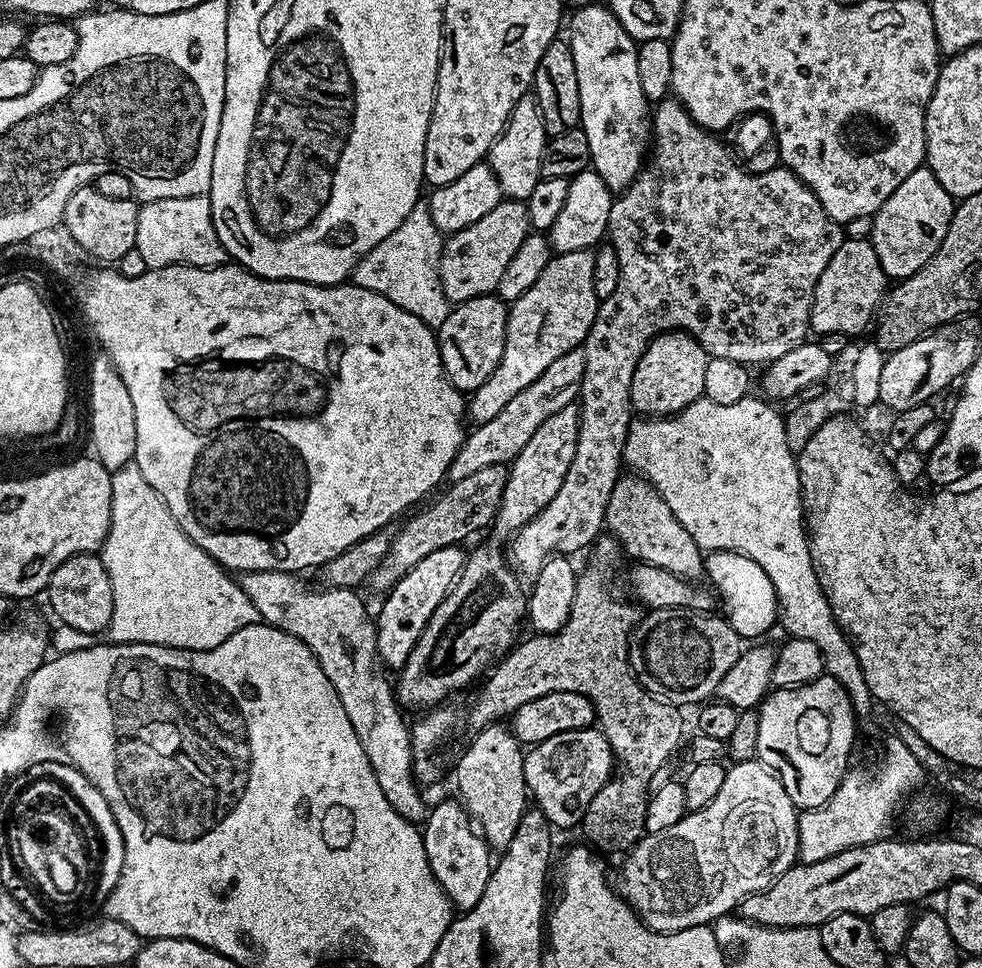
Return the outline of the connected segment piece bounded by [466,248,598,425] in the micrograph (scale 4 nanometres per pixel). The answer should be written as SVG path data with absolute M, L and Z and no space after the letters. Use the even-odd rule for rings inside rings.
M590 248L553 255L546 270L542 270L541 276L538 277L538 282L534 282L534 286L526 290L522 298L511 301L502 358L494 374L490 374L490 378L486 378L486 382L482 382L482 386L478 386L476 391L471 393L466 404L466 416L473 425L490 422L490 418L494 418L494 414L498 414L498 410L502 410L502 406L506 406L506 402L514 398L514 394L522 394L522 390L526 390L526 386L530 386L530 382L534 382L534 378L538 378L538 374L542 374L542 370L546 370L550 362L555 362L558 358L562 358L562 354L583 345L590 326L594 326L598 307L594 294L595 257L595 251Z

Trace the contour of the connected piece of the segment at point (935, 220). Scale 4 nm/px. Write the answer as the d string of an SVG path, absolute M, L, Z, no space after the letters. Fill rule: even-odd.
M926 166L916 168L914 174L904 179L902 186L898 186L898 190L886 198L886 202L872 217L870 239L885 277L899 282L922 270L922 266L930 262L938 246L942 246L942 238L946 238L953 207L954 197L942 190L938 178L934 178Z

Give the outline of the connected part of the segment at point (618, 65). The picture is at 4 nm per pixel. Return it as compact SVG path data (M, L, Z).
M589 2L585 8L573 11L572 21L567 21L566 43L574 54L574 70L578 70L578 98L580 99L580 123L590 142L592 162L591 171L602 178L602 182L614 194L619 194L630 187L632 179L641 170L650 148L650 124L646 117L650 112L649 101L642 94L642 85L638 82L637 41L633 40L612 14L612 9L603 3Z

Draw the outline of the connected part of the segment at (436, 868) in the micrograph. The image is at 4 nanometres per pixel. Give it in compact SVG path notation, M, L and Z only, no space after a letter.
M459 799L444 800L437 808L433 807L423 821L422 835L426 846L426 858L430 862L430 870L438 882L438 886L442 886L442 890L447 894L453 909L465 913L474 906L478 906L478 898L482 898L482 890L486 890L486 882L492 876L494 856L489 849L487 840L474 827L468 811L464 809L464 805L460 803Z

